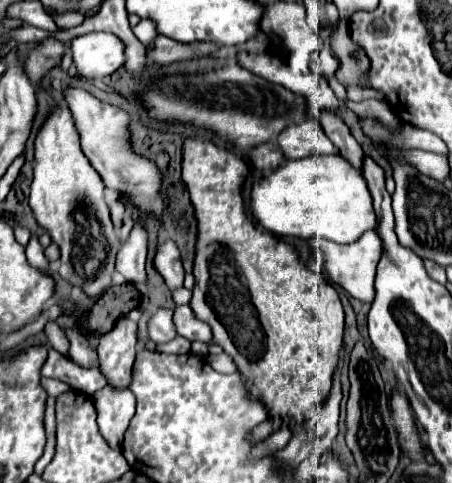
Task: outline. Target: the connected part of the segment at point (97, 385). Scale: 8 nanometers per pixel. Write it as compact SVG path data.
M53 348L49 350L49 358L43 366L43 376L61 380L61 382L69 384L75 392L81 392L87 396L91 396L93 392L97 392L109 384L109 380L99 370L81 368L81 366L73 364L73 360L61 356Z

